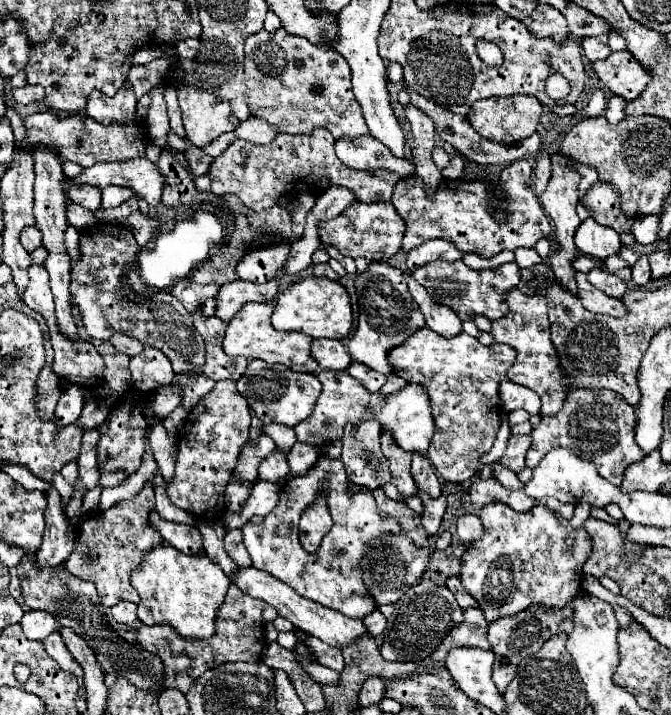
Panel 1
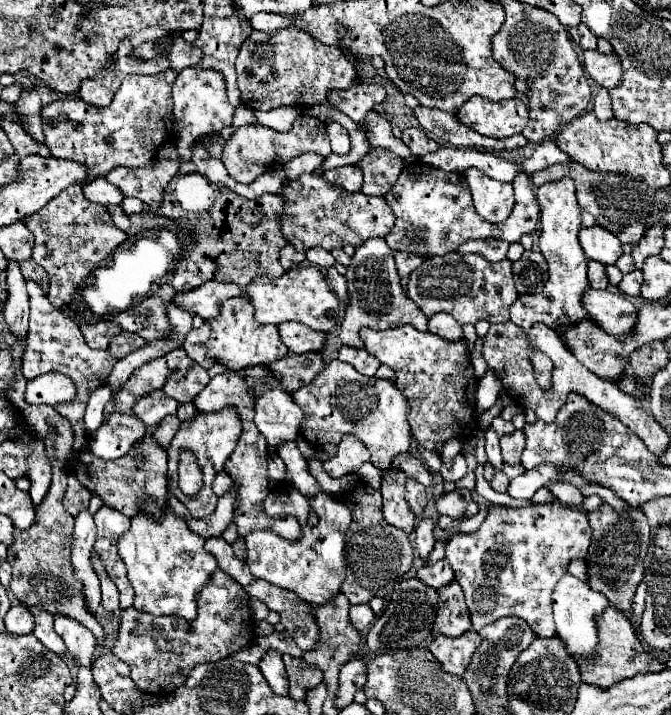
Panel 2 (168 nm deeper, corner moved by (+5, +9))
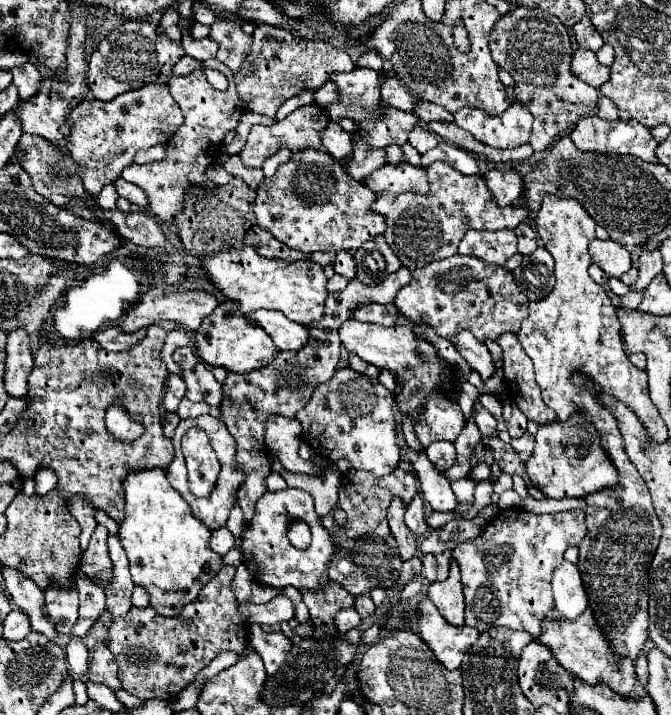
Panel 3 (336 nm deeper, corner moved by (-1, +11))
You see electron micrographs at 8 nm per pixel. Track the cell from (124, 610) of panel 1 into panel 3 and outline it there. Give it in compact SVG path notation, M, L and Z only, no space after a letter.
M96 526L88 550L82 554L80 560L80 572L84 572L86 576L94 576L104 584L110 584L110 576L112 576L112 560L108 554L108 530L104 526Z

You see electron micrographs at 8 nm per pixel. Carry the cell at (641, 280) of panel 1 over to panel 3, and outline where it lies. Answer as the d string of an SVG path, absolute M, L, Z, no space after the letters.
M630 290L628 294L624 294L622 296L622 308L630 308L630 310L636 310L638 308L638 304L642 302L642 296L644 296L644 292L634 292L634 290Z

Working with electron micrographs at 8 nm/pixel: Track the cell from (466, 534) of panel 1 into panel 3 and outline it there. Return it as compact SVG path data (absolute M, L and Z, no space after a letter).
M408 450L408 462L418 476L422 496L430 504L430 508L436 512L452 512L458 506L458 500L450 488L450 482L434 468L426 454Z

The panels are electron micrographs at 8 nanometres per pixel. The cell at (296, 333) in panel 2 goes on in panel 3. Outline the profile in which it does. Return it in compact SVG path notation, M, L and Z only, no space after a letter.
M258 310L258 312L248 314L246 318L260 324L270 334L270 338L274 340L274 344L280 350L298 350L298 348L302 348L302 344L306 344L306 340L310 340L308 328L298 322L286 320L286 316L282 316L282 312Z

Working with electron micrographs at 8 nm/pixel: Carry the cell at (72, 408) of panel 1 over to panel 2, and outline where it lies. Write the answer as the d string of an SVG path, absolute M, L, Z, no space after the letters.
M52 432L48 434L44 444L46 444L46 452L50 454L50 460L52 460L52 474L54 476L52 476L50 490L44 496L42 504L34 506L34 512L36 512L34 524L28 530L14 530L14 542L12 542L12 546L8 546L8 562L12 566L10 590L24 604L32 604L32 606L38 604L38 606L44 606L44 610L48 610L50 614L64 614L64 616L78 620L102 644L104 630L96 622L96 616L84 608L84 596L80 596L80 582L76 582L76 578L72 574L72 564L70 564L74 518L62 506L62 496L66 490L68 472L64 470L64 464L54 460Z

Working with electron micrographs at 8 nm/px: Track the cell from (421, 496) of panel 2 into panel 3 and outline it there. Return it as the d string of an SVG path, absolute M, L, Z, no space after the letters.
M416 494L406 508L406 526L418 536L424 534L428 528L426 520L424 520L424 500L420 494Z

